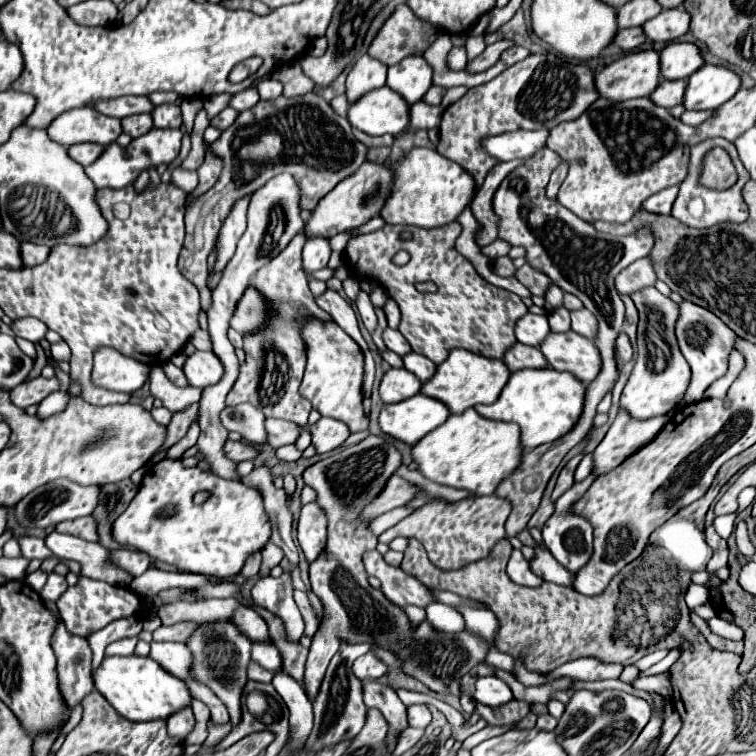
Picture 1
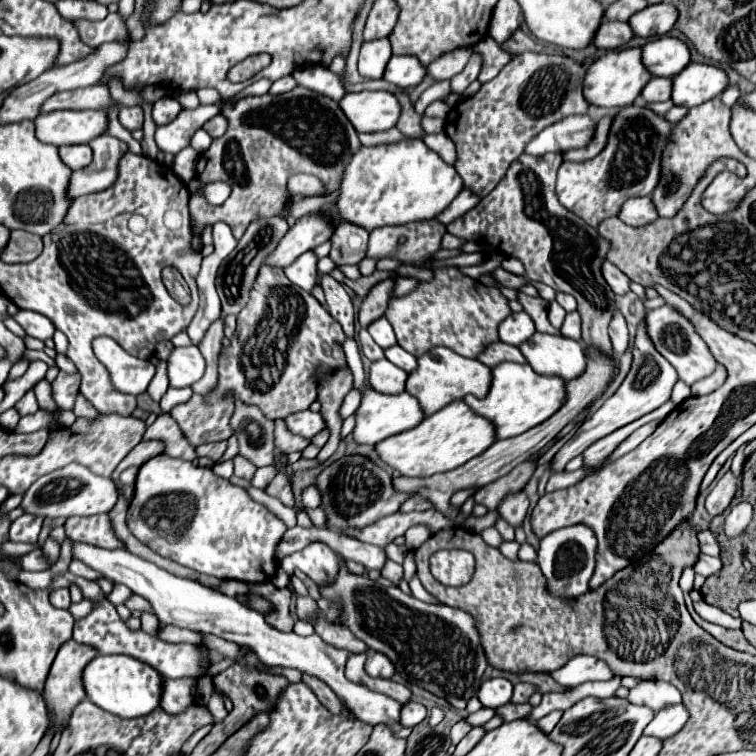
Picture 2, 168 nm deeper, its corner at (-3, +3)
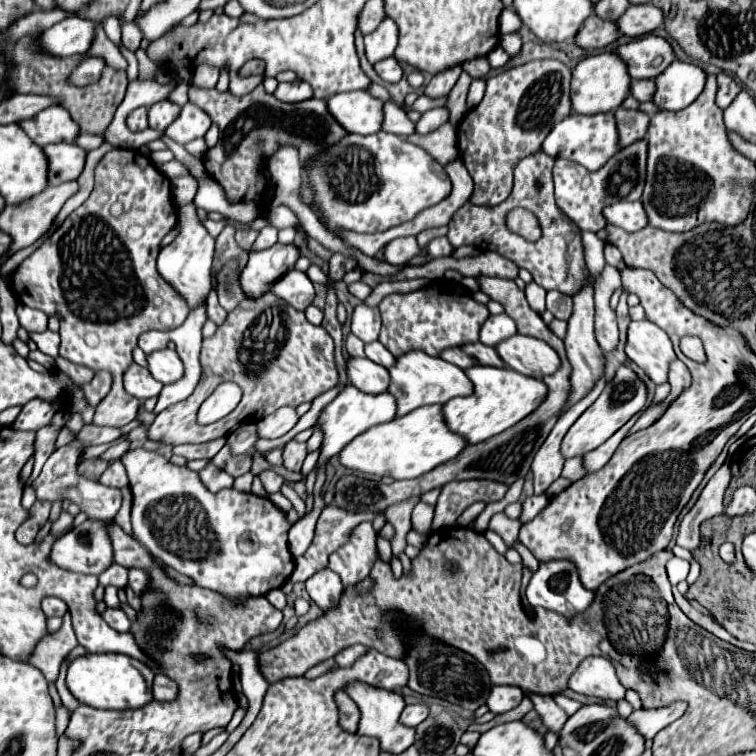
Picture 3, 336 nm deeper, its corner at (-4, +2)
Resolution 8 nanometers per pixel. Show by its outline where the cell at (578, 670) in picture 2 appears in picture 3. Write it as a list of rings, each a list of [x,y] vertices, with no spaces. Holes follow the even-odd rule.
[[[587,658],[569,678],[569,688],[573,692],[595,696],[601,700],[617,702],[625,698],[627,688],[619,682],[615,668],[605,658]]]

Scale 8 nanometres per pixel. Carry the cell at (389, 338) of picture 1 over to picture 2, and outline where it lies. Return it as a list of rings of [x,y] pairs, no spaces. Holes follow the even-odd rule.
[[[380,317],[378,321],[374,321],[374,323],[368,327],[368,331],[370,331],[370,335],[374,337],[374,341],[376,341],[380,347],[384,347],[384,349],[398,345],[396,335],[394,335],[394,329],[392,329],[392,325],[386,321],[386,317]]]

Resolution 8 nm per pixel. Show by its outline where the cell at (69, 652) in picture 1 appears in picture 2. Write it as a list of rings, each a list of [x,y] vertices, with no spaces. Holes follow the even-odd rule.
[[[68,639],[68,641],[60,647],[60,651],[58,651],[54,663],[52,663],[50,675],[48,675],[48,679],[46,679],[44,693],[42,693],[42,697],[44,697],[44,701],[46,701],[48,717],[50,717],[50,721],[52,721],[52,733],[56,733],[62,725],[68,725],[74,707],[76,707],[80,701],[86,699],[86,691],[84,691],[84,683],[82,683],[82,671],[84,671],[84,667],[86,667],[96,655],[98,655],[98,651],[96,651],[94,647],[82,645],[82,643],[74,641],[74,639]]]

